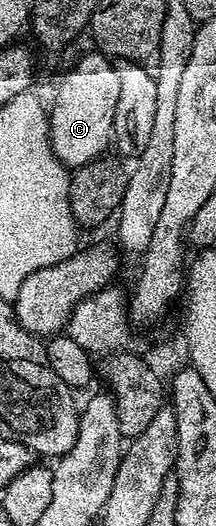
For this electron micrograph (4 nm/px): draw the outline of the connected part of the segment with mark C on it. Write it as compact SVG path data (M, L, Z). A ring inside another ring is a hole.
M91 51L60 81L56 102L50 105L48 113L48 138L52 150L69 170L88 165L95 157L103 157L109 152L114 141L114 119L118 107L118 71L115 64L99 51Z

